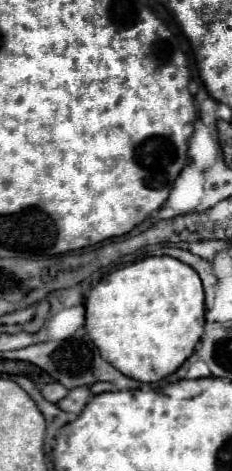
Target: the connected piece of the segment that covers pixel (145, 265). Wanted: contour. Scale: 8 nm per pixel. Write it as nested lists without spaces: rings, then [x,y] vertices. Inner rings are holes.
[[[149,256],[107,274],[95,288],[91,288],[85,300],[85,308],[85,330],[103,354],[103,360],[139,382],[157,382],[173,374],[193,354],[195,344],[205,332],[205,302],[201,278],[191,266],[171,256]]]

